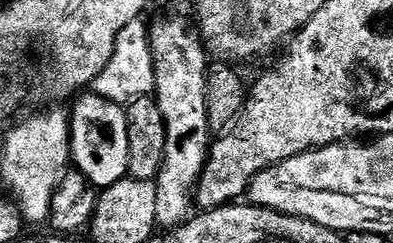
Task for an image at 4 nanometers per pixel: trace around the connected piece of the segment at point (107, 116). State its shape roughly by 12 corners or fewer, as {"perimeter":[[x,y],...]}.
{"perimeter":[[88,93],[70,158],[95,188],[128,175],[125,108]]}

